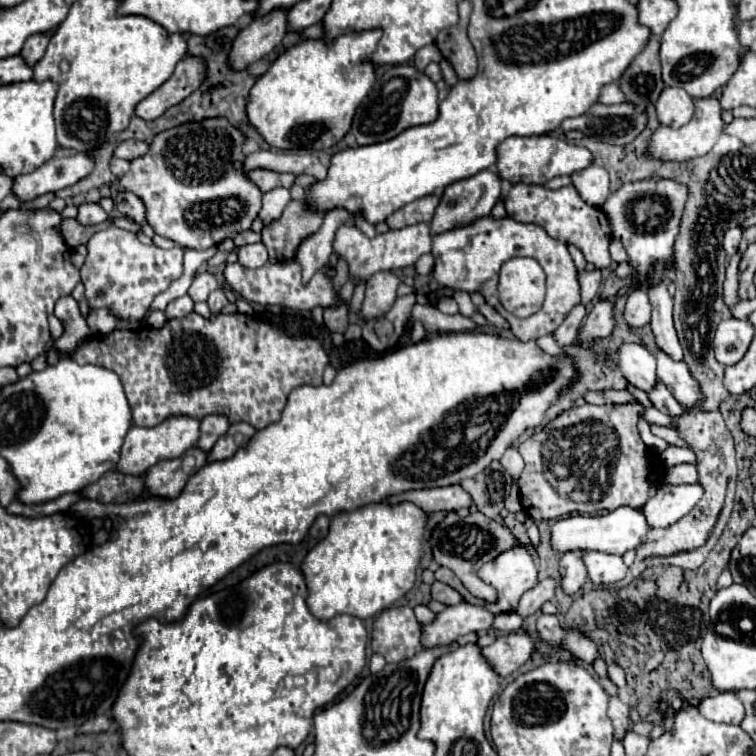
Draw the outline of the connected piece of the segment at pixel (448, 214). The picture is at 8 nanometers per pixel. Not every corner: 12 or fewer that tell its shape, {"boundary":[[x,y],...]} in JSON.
{"boundary":[[492,169],[448,185],[430,233],[490,215],[500,199]]}

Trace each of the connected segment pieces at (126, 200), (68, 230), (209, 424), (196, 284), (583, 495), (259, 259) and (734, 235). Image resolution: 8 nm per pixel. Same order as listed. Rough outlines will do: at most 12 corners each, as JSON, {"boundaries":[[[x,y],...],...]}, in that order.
{"boundaries":[[[132,191],[116,195],[116,209],[140,225],[146,207]],[[62,219],[58,231],[70,249],[106,225],[82,227],[76,219]],[[222,415],[200,421],[198,447],[210,451],[230,423]],[[196,273],[188,289],[194,303],[206,301],[218,289],[214,275]],[[570,407],[520,443],[534,519],[640,509],[644,407]],[[262,243],[244,245],[238,251],[242,267],[256,269],[268,261]],[[742,227],[726,231],[722,245],[728,255],[738,251]]]}

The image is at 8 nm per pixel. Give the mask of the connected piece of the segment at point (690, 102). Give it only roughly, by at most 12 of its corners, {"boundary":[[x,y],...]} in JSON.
{"boundary":[[666,87],[656,101],[660,125],[682,127],[694,99],[682,87]]}

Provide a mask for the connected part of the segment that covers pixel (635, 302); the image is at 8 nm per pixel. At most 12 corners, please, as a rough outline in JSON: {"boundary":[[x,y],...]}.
{"boundary":[[634,289],[626,301],[624,321],[632,329],[650,321],[646,291]]}

